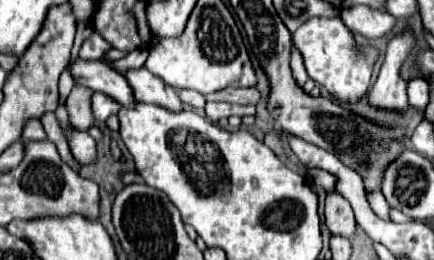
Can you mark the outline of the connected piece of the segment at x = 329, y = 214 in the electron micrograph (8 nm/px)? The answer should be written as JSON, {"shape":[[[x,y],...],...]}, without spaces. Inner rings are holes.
{"shape":[[[331,190],[325,198],[325,224],[331,234],[341,234],[351,238],[355,232],[355,216],[351,212],[351,204],[339,196],[339,192]]]}

